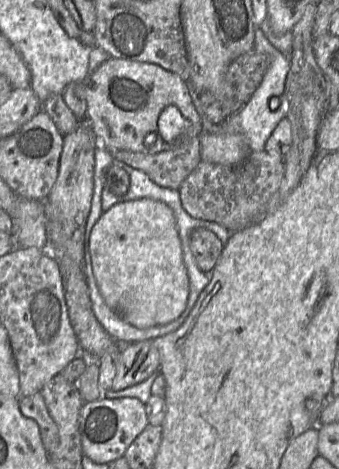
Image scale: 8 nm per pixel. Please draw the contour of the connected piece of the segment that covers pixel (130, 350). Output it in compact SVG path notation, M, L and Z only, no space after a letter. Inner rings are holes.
M152 340L129 343L122 348L111 389L120 391L138 384L159 368L160 354Z

